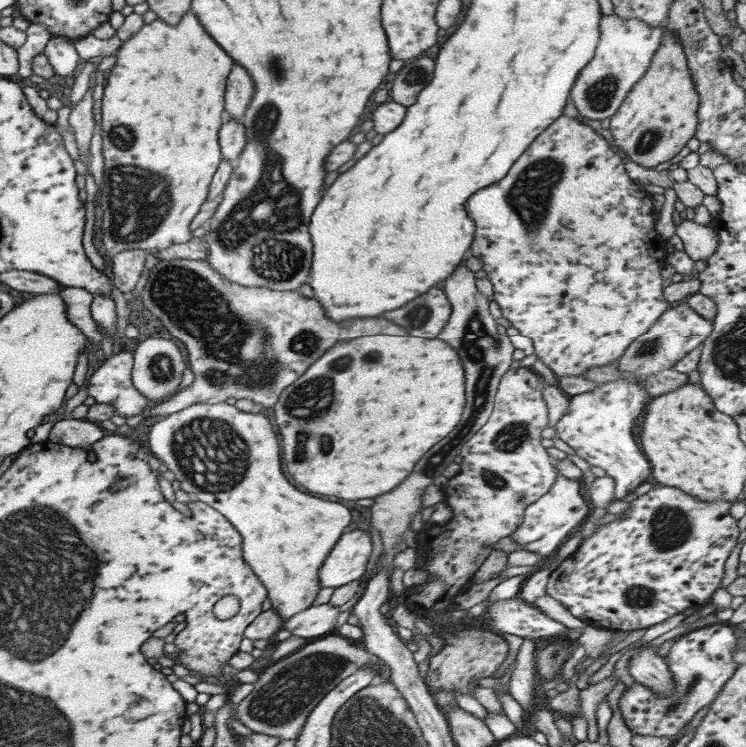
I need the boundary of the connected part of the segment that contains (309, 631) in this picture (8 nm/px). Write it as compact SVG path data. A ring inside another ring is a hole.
M329 603L312 606L283 621L282 628L290 630L290 634L294 636L313 640L332 633L338 622L338 615L340 607L332 607Z

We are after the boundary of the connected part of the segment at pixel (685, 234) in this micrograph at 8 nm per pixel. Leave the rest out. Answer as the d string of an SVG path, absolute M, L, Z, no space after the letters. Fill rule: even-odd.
M689 219L682 220L675 227L675 234L682 239L683 251L692 260L708 260L714 254L719 241L714 227L707 227Z

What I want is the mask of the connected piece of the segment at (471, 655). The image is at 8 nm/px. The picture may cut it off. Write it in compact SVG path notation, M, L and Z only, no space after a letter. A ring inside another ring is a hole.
M469 627L467 630L446 635L446 645L434 657L430 659L428 667L428 680L432 688L442 688L451 693L451 690L458 689L460 692L473 695L473 689L478 687L471 683L472 678L488 678L503 664L509 653L509 644L501 635Z

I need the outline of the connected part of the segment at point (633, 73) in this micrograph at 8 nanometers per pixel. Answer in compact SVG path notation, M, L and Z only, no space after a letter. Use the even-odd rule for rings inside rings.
M614 13L601 16L600 28L601 35L595 56L577 76L570 98L581 118L602 121L604 118L611 118L628 92L643 78L651 66L652 57L659 49L660 43L663 43L666 27L664 24L648 26L641 20L622 18Z

